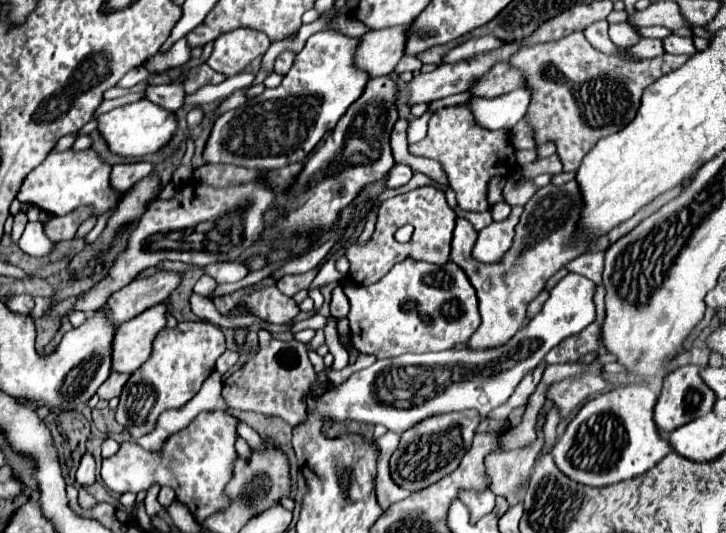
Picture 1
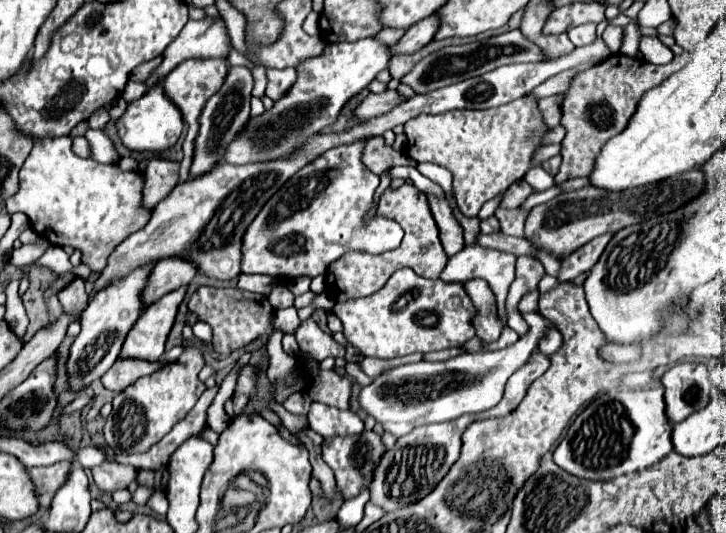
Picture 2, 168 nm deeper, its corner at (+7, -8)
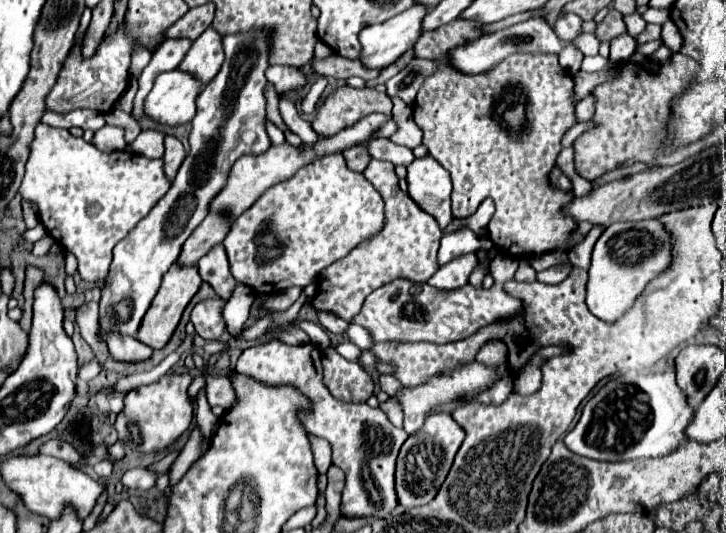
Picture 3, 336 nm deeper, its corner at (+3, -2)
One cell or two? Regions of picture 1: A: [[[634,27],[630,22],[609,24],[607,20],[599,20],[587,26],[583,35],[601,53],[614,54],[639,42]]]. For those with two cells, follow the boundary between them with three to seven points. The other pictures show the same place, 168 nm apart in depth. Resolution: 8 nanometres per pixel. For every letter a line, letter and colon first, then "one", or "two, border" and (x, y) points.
A: two, border (609, 24), (607, 26), (608, 38), (621, 50)

